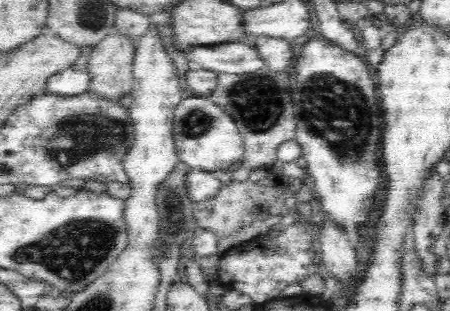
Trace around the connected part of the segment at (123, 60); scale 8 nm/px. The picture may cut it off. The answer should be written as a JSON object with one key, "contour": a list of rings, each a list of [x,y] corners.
{"contour":[[[112,28],[104,40],[95,47],[87,50],[87,69],[90,73],[88,91],[93,92],[98,98],[106,102],[119,102],[126,94],[131,92],[133,84],[133,62],[136,46],[127,34]]]}

